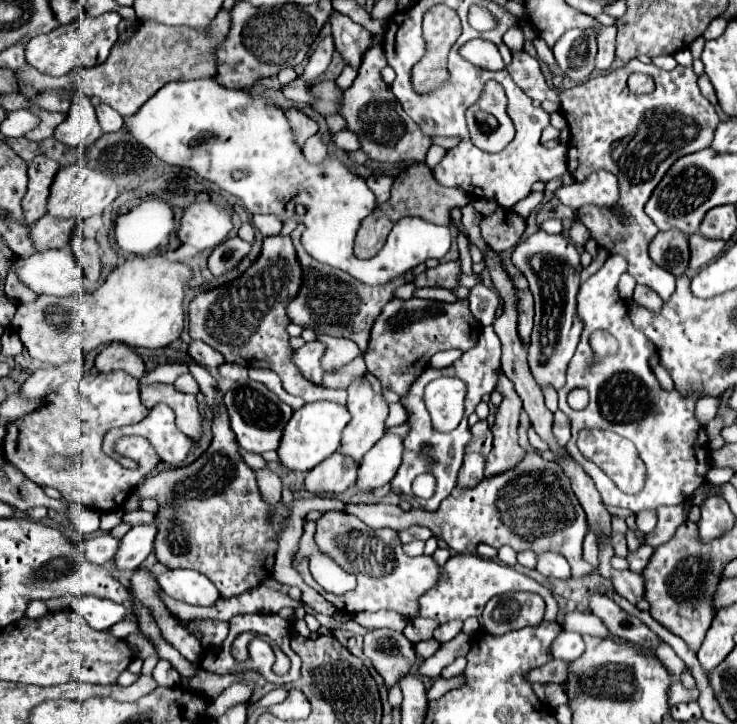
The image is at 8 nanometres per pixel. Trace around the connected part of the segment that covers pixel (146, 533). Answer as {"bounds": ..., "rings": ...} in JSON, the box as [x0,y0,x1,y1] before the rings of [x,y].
{"bounds":[115,516,159,570],"rings":[[[155,516],[151,524],[133,526],[133,528],[121,538],[119,552],[115,554],[115,564],[117,564],[117,568],[121,568],[121,570],[131,570],[131,568],[139,568],[139,566],[141,566],[141,562],[143,562],[143,560],[151,554],[151,550],[153,550],[157,526],[159,526],[159,520],[157,520],[157,516]]]}

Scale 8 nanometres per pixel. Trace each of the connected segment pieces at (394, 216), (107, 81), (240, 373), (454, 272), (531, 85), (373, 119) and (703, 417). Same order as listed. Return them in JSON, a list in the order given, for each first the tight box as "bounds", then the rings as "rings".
[{"bounds":[355,164,469,260],"rings":[[[411,164],[407,170],[403,170],[395,178],[393,188],[391,188],[391,198],[383,202],[381,206],[377,206],[361,222],[361,228],[355,238],[355,256],[363,260],[377,256],[387,240],[387,234],[391,232],[395,222],[401,220],[403,216],[419,216],[419,218],[425,218],[437,224],[449,224],[451,208],[463,208],[465,204],[469,204],[469,196],[461,188],[447,188],[439,184],[427,164]]]},{"bounds":[15,8,231,118],"rings":[[[221,8],[217,18],[213,20],[211,34],[185,32],[179,28],[167,28],[155,20],[139,22],[135,34],[111,48],[109,58],[93,68],[75,68],[73,72],[55,78],[37,72],[35,68],[27,68],[23,72],[15,72],[17,80],[31,84],[37,92],[45,88],[77,88],[85,96],[99,96],[103,104],[109,104],[123,118],[133,116],[161,86],[173,80],[195,80],[195,78],[213,78],[215,76],[215,60],[213,54],[219,44],[227,38],[231,28],[231,12]]]},{"bounds":[219,364,247,380],"rings":[[[223,364],[219,368],[219,374],[223,378],[229,378],[229,380],[245,380],[247,378],[247,368],[243,366],[233,366],[233,364]]]},{"bounds":[415,260,461,290],"rings":[[[451,260],[451,262],[439,264],[437,268],[427,268],[421,276],[415,278],[415,284],[455,290],[459,286],[459,276],[461,276],[461,260]]]},{"bounds":[507,50,561,107],"rings":[[[525,50],[513,52],[513,62],[507,66],[509,76],[515,80],[515,84],[519,88],[523,88],[523,92],[533,98],[533,100],[551,100],[561,107],[560,98],[551,90],[551,86],[545,82],[545,76],[541,74],[539,62],[537,58],[533,58],[531,54],[527,54]]]},{"bounds":[341,46,431,162],"rings":[[[381,46],[369,48],[363,54],[359,76],[343,92],[341,116],[347,120],[347,130],[355,132],[361,140],[361,148],[369,154],[371,160],[379,162],[425,162],[425,154],[431,146],[431,138],[423,134],[419,124],[415,124],[395,100],[391,88],[381,78],[381,68],[387,64],[385,52]]]},{"bounds":[695,396,719,426],"rings":[[[706,396],[697,401],[695,415],[706,426],[717,414],[719,398]]]}]

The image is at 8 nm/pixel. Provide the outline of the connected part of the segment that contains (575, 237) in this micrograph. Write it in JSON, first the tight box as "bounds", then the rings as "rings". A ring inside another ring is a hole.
{"bounds":[571,220,589,246],"rings":[[[575,220],[575,222],[573,222],[573,226],[571,226],[571,240],[573,240],[575,244],[583,246],[583,244],[587,242],[587,238],[589,238],[587,228],[585,228],[585,226],[583,226],[579,220]]]}

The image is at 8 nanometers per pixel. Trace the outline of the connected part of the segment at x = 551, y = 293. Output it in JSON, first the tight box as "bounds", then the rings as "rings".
{"bounds":[511,230,583,390],"rings":[[[537,230],[533,236],[529,236],[527,242],[519,244],[513,250],[511,260],[521,270],[521,274],[527,278],[529,288],[535,296],[535,324],[533,324],[531,346],[527,354],[531,374],[539,386],[551,384],[553,388],[559,390],[565,384],[567,364],[583,332],[583,322],[579,320],[575,312],[577,294],[581,286],[579,250],[571,240],[563,238],[561,234],[553,236],[543,230]]]}

